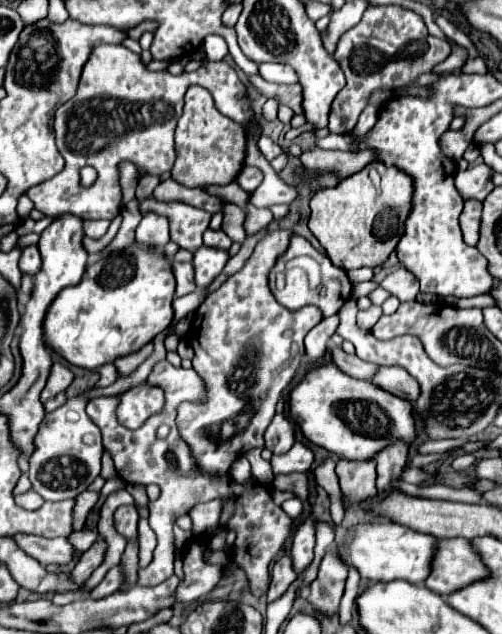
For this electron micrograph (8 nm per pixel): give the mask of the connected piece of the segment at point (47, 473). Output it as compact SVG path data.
M70 398L64 406L44 416L34 438L34 452L30 456L30 482L44 500L60 502L76 498L94 482L102 468L102 434L86 414L86 400Z

